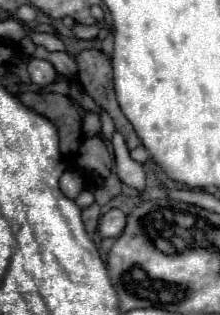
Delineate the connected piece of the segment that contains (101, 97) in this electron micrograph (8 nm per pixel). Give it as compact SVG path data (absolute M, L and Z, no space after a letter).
M87 49L87 51L81 51L75 59L79 67L79 83L85 89L85 93L109 113L109 117L115 123L115 129L125 137L125 143L129 149L141 145L137 133L131 129L131 123L123 117L119 103L115 99L113 69L111 69L109 57L105 57L101 51Z

